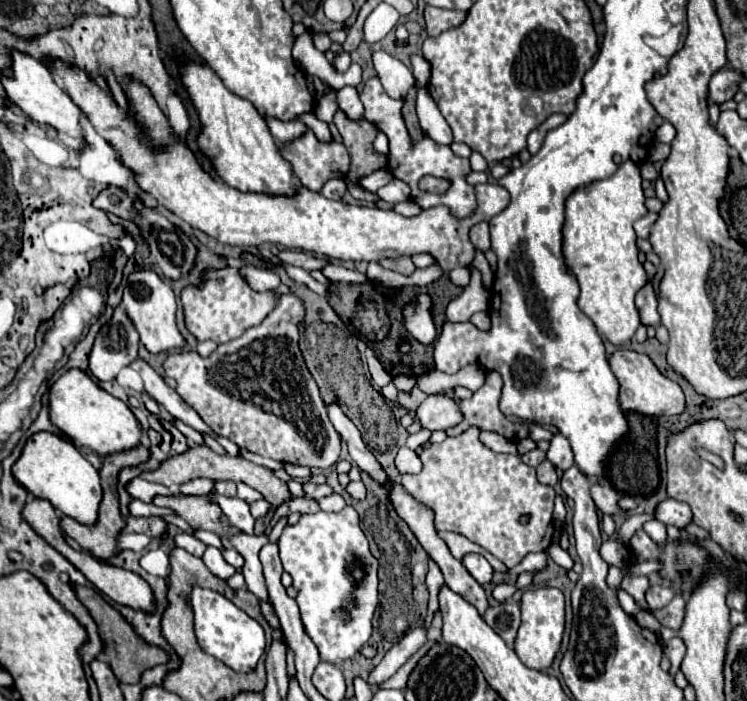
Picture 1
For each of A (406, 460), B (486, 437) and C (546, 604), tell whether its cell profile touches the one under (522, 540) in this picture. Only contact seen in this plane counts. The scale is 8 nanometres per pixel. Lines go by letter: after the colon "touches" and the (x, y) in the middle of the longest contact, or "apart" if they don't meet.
A: touches (415, 473)
B: touches (492, 449)
C: apart

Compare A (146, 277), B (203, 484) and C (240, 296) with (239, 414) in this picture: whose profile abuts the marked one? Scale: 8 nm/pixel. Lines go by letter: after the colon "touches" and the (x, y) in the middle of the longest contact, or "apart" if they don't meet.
A: touches (175, 349)
B: apart
C: touches (252, 326)

